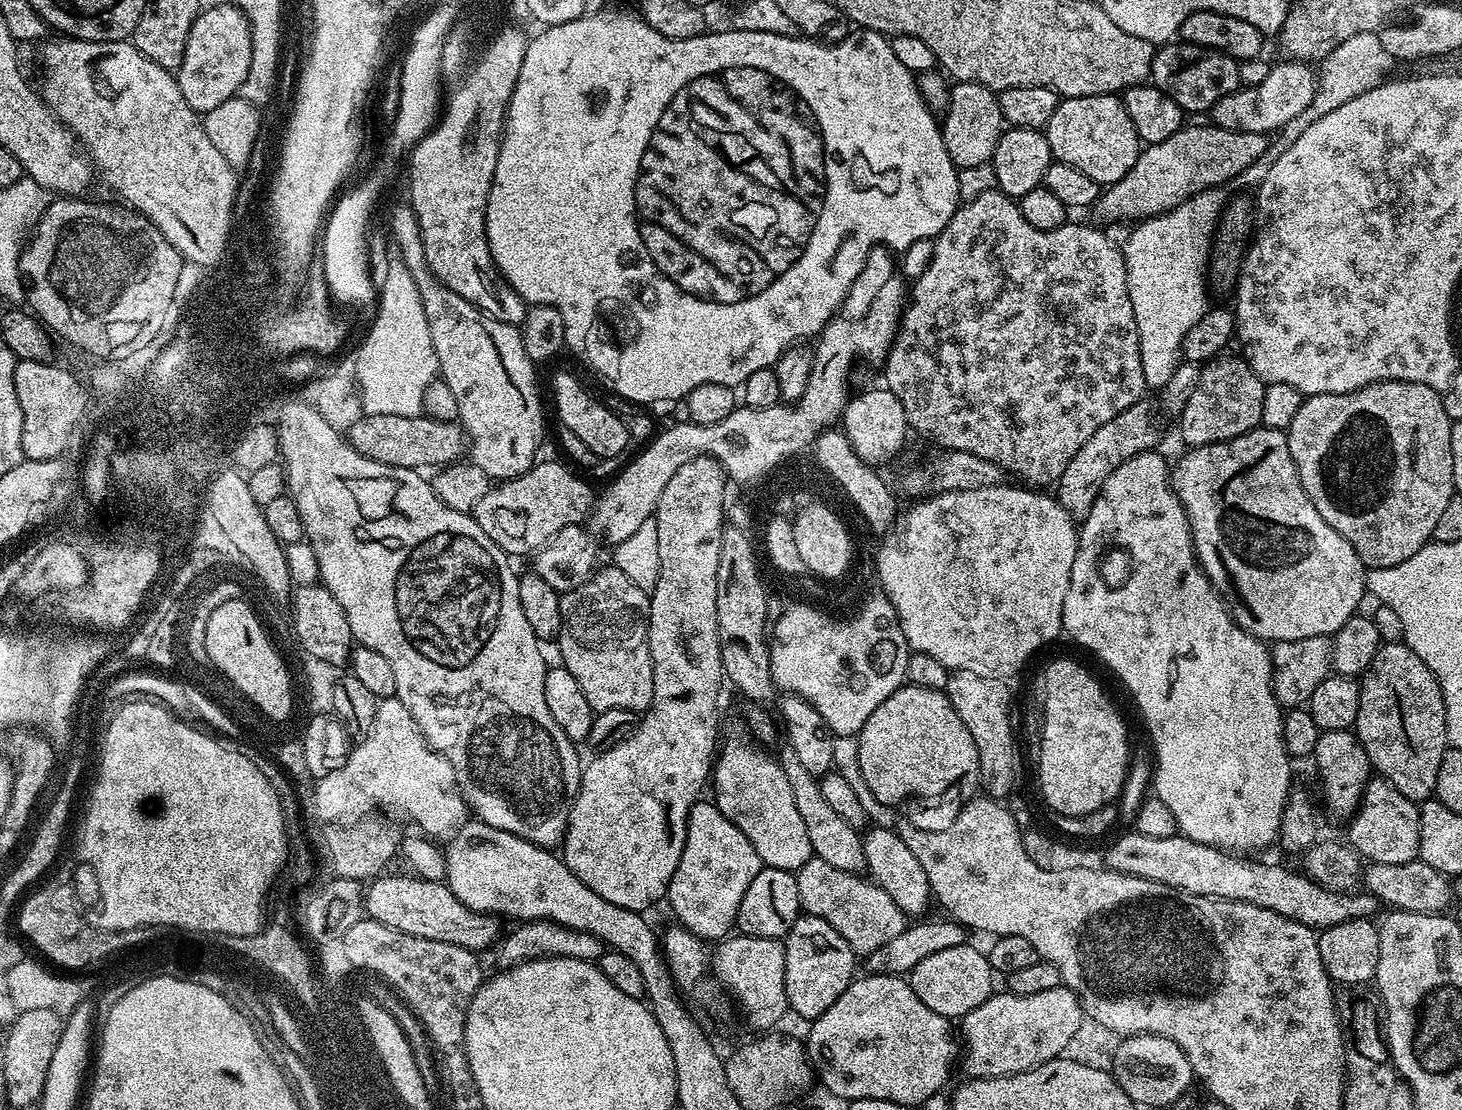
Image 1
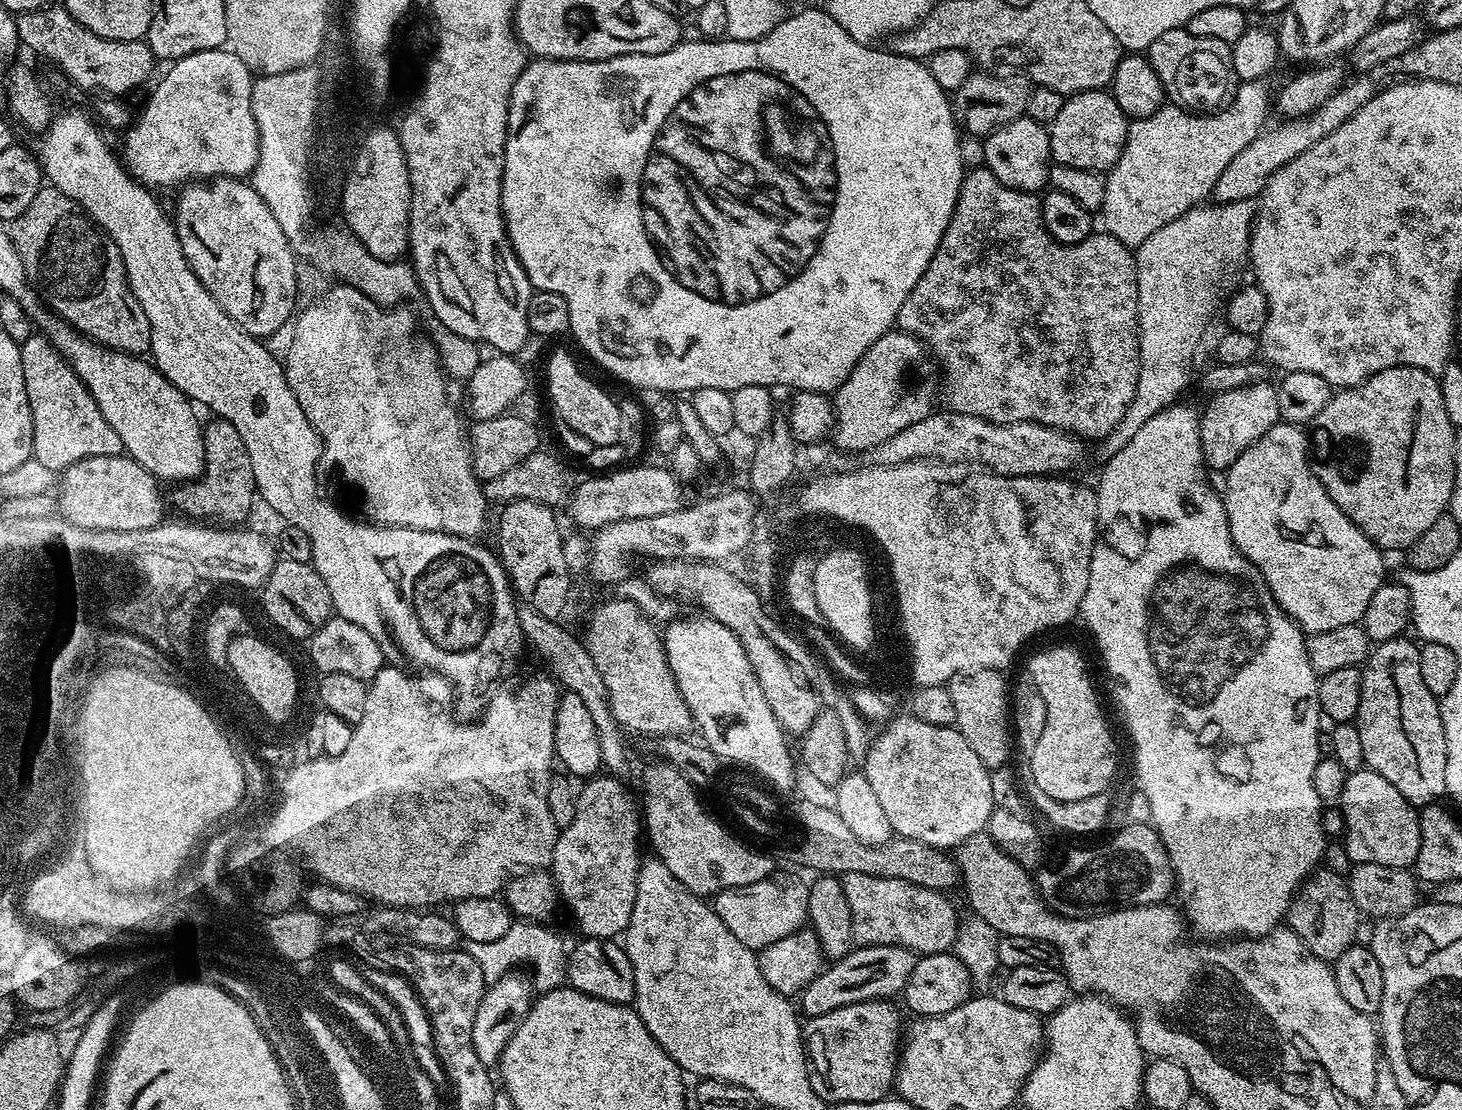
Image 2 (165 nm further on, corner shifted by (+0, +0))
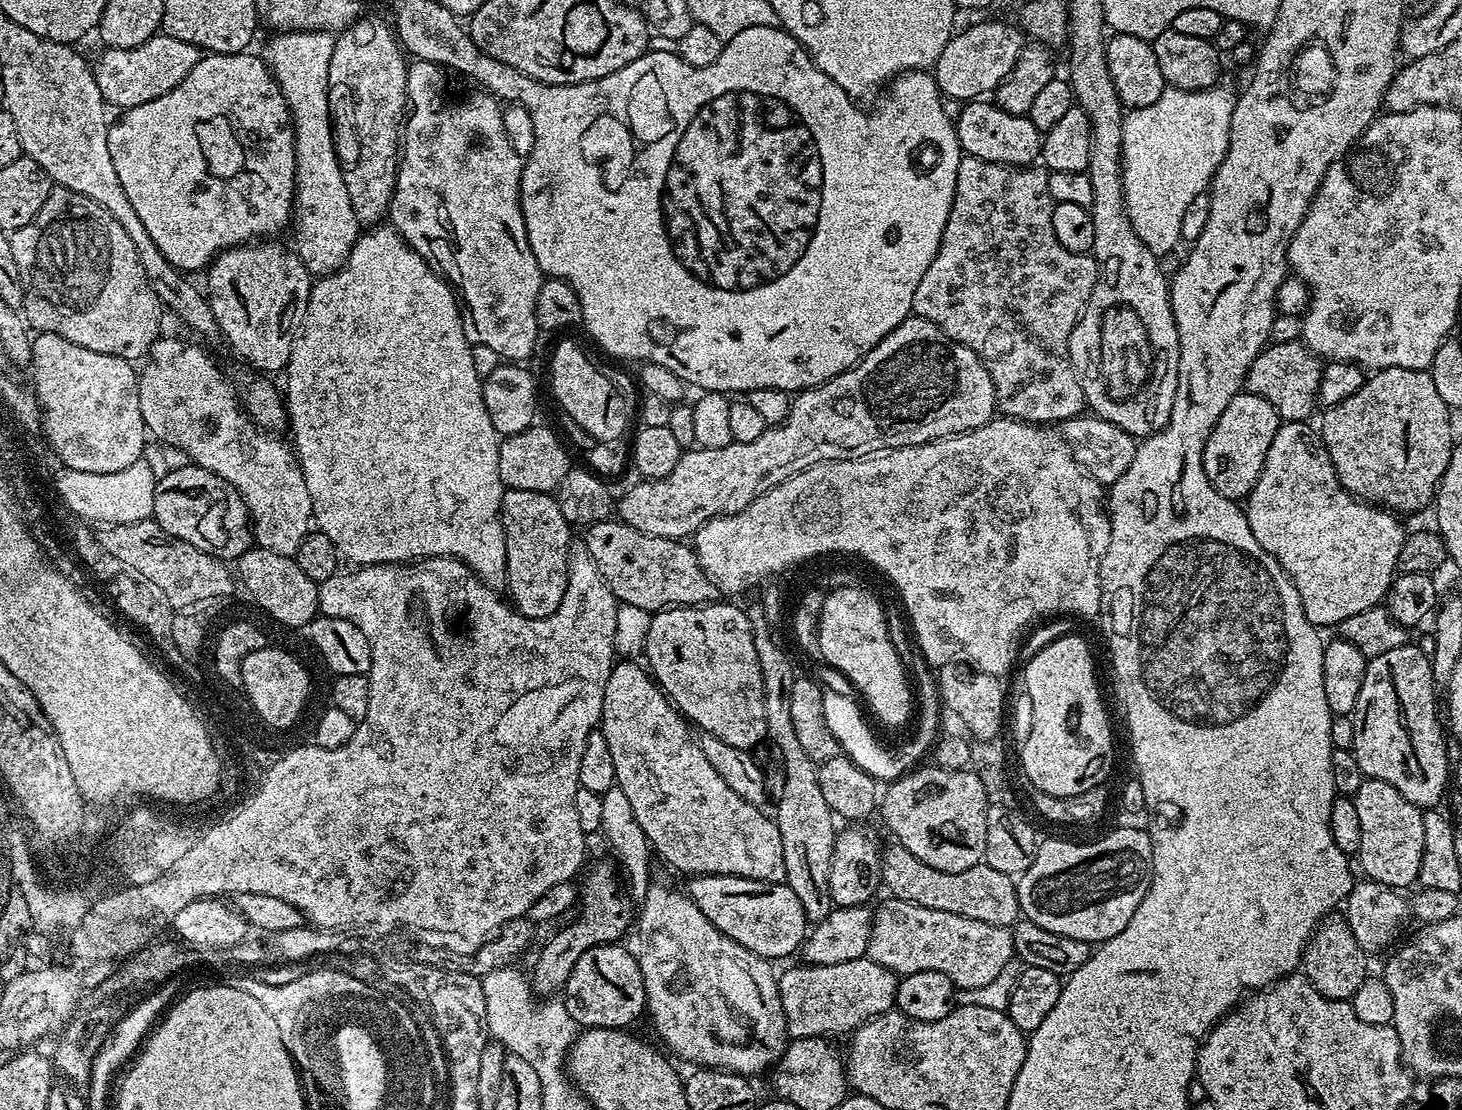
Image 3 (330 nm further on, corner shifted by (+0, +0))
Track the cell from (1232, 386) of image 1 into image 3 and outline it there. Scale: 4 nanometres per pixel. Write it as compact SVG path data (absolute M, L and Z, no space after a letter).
M1241 390L1237 396L1230 398L1230 406L1222 410L1222 416L1210 430L1210 438L1204 447L1204 469L1206 478L1226 498L1240 502L1252 493L1256 480L1260 476L1262 466L1266 462L1266 450L1270 450L1270 442L1274 442L1274 434L1280 429L1282 419L1276 412L1274 405L1271 405L1266 398L1260 398L1247 390Z

